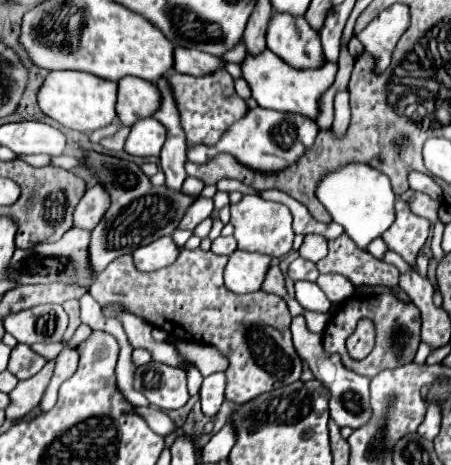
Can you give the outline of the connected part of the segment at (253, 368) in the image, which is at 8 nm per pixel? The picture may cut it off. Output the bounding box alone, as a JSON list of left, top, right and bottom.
[90,247,302,405]

